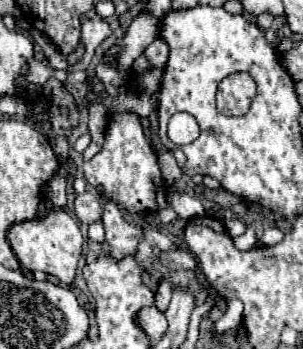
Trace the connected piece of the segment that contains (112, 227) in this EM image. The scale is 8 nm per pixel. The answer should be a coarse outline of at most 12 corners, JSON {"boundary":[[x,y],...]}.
{"boundary":[[111,200],[103,210],[111,258],[135,254],[141,230]]}

